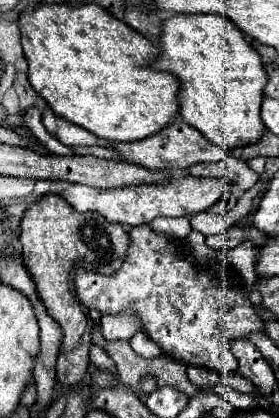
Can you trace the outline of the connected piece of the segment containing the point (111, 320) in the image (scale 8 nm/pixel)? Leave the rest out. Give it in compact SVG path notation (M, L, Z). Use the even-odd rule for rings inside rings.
M119 313L119 315L103 315L101 317L101 331L107 341L129 341L143 325L133 313Z

